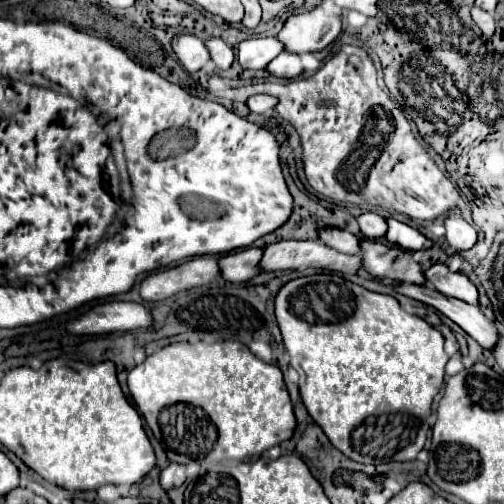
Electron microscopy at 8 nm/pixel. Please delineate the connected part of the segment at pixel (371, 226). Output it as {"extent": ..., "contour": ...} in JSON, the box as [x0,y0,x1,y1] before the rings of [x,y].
{"extent":[357,211,387,239],"contour":[[[365,211],[357,217],[357,223],[359,223],[359,229],[361,233],[367,237],[367,239],[379,239],[385,235],[387,231],[387,223],[385,219],[379,215],[379,213],[373,213],[373,211]]]}

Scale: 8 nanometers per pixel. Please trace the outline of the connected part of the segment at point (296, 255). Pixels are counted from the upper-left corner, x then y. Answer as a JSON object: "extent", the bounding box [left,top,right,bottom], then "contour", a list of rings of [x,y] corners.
{"extent":[259,241,361,275],"contour":[[[277,241],[263,249],[259,267],[263,273],[321,267],[353,275],[361,267],[361,257],[339,253],[319,241]]]}

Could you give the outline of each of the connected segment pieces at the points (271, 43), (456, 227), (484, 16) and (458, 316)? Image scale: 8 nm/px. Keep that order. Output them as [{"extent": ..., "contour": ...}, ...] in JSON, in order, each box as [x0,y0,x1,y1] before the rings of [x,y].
[{"extent":[239,37,281,69],"contour":[[[253,37],[239,45],[239,63],[243,69],[265,69],[281,51],[277,37]]]},{"extent":[445,217,477,251],"contour":[[[447,217],[445,219],[445,239],[455,251],[467,251],[477,241],[477,231],[461,217]]]},{"extent":[471,7,495,35],"contour":[[[473,7],[473,9],[471,9],[471,15],[473,15],[473,21],[481,27],[481,31],[483,31],[485,35],[493,35],[495,25],[493,25],[493,17],[491,17],[487,11],[483,11],[483,9],[479,9],[479,7]]]},{"extent":[395,283,499,349],"contour":[[[399,283],[395,289],[401,295],[407,295],[411,299],[417,299],[417,301],[425,303],[425,305],[435,307],[439,313],[443,313],[453,323],[457,323],[467,335],[471,335],[481,347],[491,349],[497,343],[499,331],[497,331],[497,327],[493,323],[489,323],[489,319],[481,311],[481,307],[469,305],[465,301],[457,301],[453,297],[445,297],[445,295],[437,293],[429,285],[405,285],[405,283]]]}]

